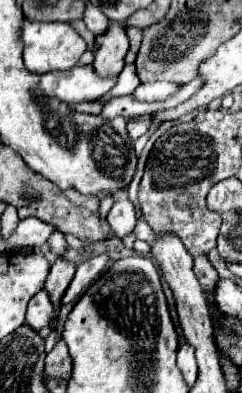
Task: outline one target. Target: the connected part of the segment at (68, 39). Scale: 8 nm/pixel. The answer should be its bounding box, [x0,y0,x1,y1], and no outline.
[22,17,86,73]

